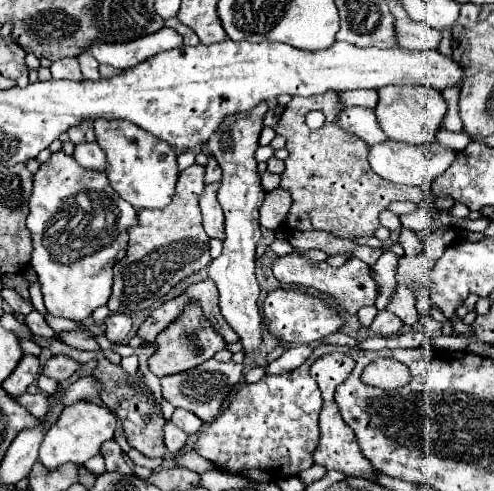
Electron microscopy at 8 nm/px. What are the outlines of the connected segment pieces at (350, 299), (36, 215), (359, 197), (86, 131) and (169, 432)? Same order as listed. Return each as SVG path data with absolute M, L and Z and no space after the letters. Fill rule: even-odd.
M291 252L287 256L275 256L273 258L273 274L283 284L311 286L315 290L331 294L335 298L337 306L341 310L345 310L347 314L357 314L359 308L373 306L375 298L377 298L377 286L375 286L373 278L371 278L371 270L359 258L351 258L343 266L335 268L335 266L327 264L327 262L311 262L311 260L303 258L299 252Z
M61 150L39 166L29 198L27 228L33 240L31 268L39 276L45 308L51 316L81 322L95 308L107 304L113 264L125 256L127 230L135 224L137 210L109 186L103 170L87 170Z
M327 90L319 96L293 98L279 122L275 132L285 136L287 152L285 172L281 174L281 188L289 190L293 196L293 206L285 218L285 230L325 230L339 238L357 238L373 236L373 230L379 226L379 214L395 200L409 200L419 204L423 192L413 186L399 186L377 176L369 162L369 144L359 136L345 132L337 124L343 104L339 102L339 92ZM311 110L319 110L327 116L327 122L319 130L311 130L305 124L305 116Z
M91 120L79 122L77 126L69 128L67 134L69 134L69 140L71 140L73 144L77 144L77 142L93 142L93 140L95 140L95 134L93 134L93 122L91 122Z
M165 420L163 432L165 432L165 446L167 446L169 454L179 454L187 442L187 434L181 432L171 420Z

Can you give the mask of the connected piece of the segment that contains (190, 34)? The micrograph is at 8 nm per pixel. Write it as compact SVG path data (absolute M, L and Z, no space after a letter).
M171 18L165 20L165 26L167 28L173 28L173 30L179 32L183 36L184 45L196 46L200 43L198 36L189 27L177 22L177 18Z

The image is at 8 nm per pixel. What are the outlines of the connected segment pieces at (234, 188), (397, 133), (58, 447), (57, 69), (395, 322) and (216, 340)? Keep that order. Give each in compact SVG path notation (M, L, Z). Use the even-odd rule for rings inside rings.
M259 102L253 110L233 114L225 118L217 132L205 144L211 156L217 160L223 178L221 188L217 192L219 204L225 212L225 242L223 254L207 266L209 278L219 288L219 306L221 314L229 322L229 326L239 334L245 352L253 352L261 344L261 314L259 314L259 284L255 278L255 246L261 238L259 230L259 206L263 204L265 190L261 186L261 176L257 172L257 160L253 158L259 146L259 134L263 130L263 116L267 112L267 102Z
M383 86L377 92L379 102L375 116L391 140L407 144L429 144L435 140L435 134L441 128L443 116L447 112L447 102L439 90L433 90L429 86Z
M87 400L75 402L63 410L59 420L47 432L45 440L41 442L39 460L49 470L55 470L59 464L65 464L65 462L85 464L89 458L93 458L99 452L99 448L105 440L113 438L115 424L117 424L115 414L109 412L105 406L99 406L95 402L87 402Z
M61 58L53 62L51 74L53 78L59 78L59 80L81 80L83 78L77 58Z
M383 310L383 312L379 312L377 316L375 316L375 320L373 320L373 324L369 326L375 334L379 334L379 336L393 336L393 334L399 334L399 330L401 330L401 326L403 326L403 322L401 322L401 318L397 318L393 312L389 312L389 310Z
M189 302L185 310L181 312L181 318L175 318L155 340L155 354L149 358L149 368L155 376L169 376L177 374L189 368L199 366L201 362L211 360L219 350L227 346L227 342L221 338L219 332L215 332L213 324L205 318L201 306L197 302Z

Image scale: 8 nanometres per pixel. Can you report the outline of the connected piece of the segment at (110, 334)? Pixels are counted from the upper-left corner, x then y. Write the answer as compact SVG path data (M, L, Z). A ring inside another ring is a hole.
M109 314L105 318L105 334L113 344L121 344L123 338L127 338L127 334L133 328L133 320L129 314Z

